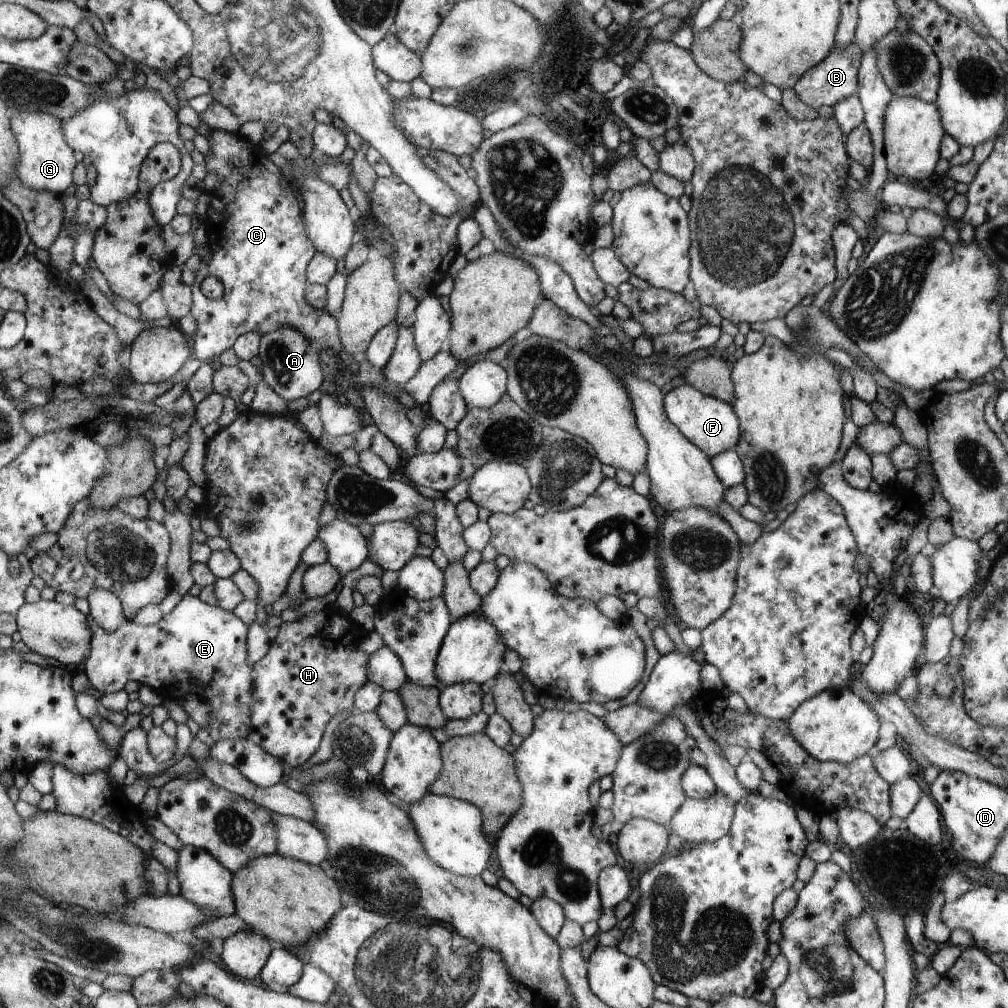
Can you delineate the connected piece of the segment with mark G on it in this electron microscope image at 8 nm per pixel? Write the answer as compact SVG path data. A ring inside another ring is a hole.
M44 112L13 113L11 122L20 144L20 162L16 166L22 184L33 191L46 190L62 196L72 182L72 171L76 166L76 156L69 140L65 138L65 130L61 119Z

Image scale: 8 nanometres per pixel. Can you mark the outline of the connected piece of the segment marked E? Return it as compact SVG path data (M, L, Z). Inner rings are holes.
M186 593L170 613L153 625L125 620L114 632L106 632L98 624L93 624L92 649L83 672L92 687L105 695L124 690L128 682L138 682L141 686L156 690L164 699L179 704L190 694L199 697L210 705L212 712L208 723L200 727L195 736L208 746L218 740L247 739L250 730L250 690L254 688L254 666L248 662L247 634L248 626L233 611L210 606L199 597Z

